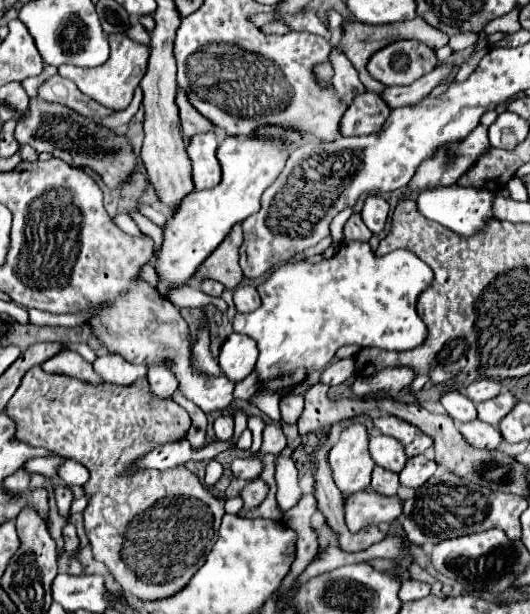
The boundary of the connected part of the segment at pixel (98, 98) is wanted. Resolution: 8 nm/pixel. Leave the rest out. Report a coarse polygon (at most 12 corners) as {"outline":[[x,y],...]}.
{"outline":[[111,34],[103,66],[63,64],[59,76],[109,110],[125,110],[149,48]]}

